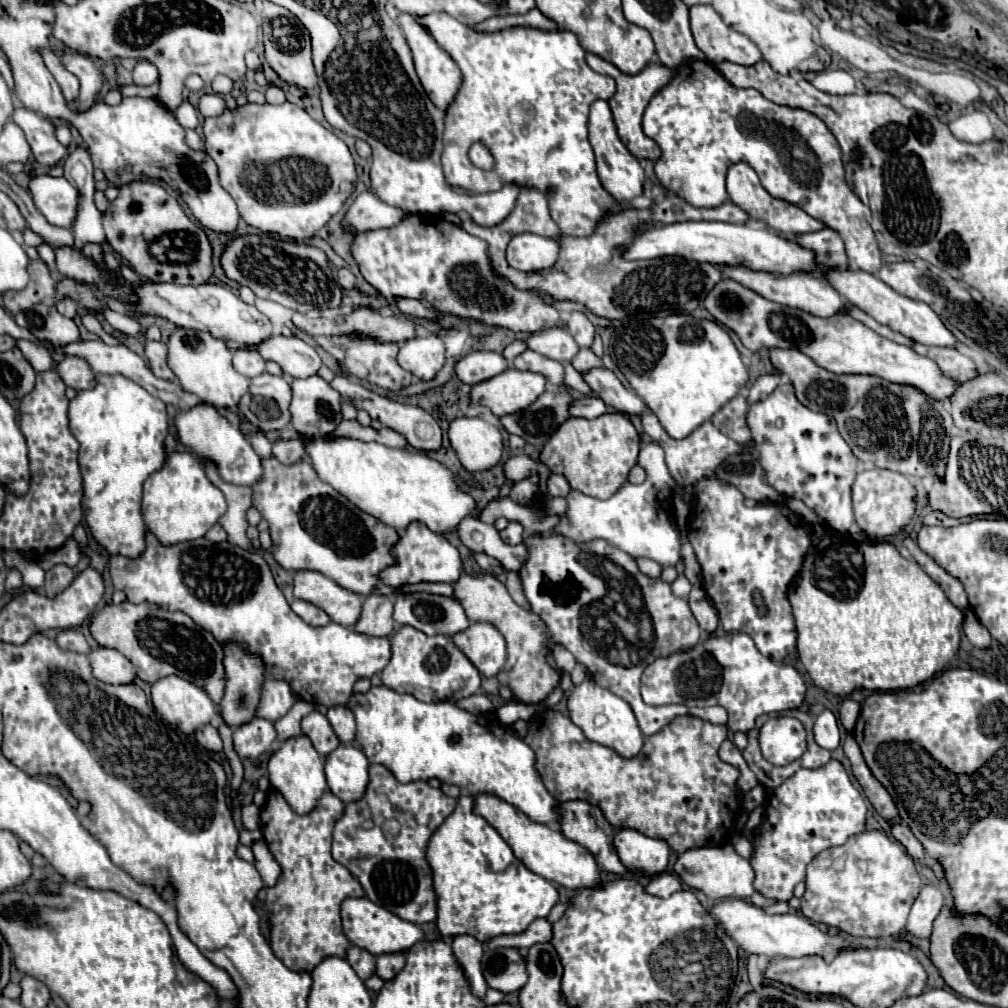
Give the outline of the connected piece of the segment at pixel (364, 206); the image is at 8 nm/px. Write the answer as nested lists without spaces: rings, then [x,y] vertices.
[[[363,192],[351,204],[345,222],[357,232],[365,232],[369,228],[391,228],[405,218],[407,212],[403,208],[379,200],[375,192]]]

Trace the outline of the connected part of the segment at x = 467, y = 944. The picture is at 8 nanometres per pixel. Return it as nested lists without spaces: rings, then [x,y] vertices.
[[[457,936],[453,940],[453,952],[459,960],[459,964],[465,968],[465,974],[471,980],[471,988],[475,996],[481,996],[481,988],[487,988],[485,978],[481,974],[481,956],[483,956],[483,944],[473,936]]]

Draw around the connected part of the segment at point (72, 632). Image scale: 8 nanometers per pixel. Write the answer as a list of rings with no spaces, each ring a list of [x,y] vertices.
[[[76,629],[62,630],[57,634],[57,644],[65,650],[73,650],[73,652],[89,652],[89,644],[85,640],[85,636]]]

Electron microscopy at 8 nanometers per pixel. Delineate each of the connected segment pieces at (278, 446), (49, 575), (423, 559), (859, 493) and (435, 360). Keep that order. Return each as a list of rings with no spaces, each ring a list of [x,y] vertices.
[[[279,438],[273,442],[273,454],[283,464],[293,464],[297,460],[307,458],[301,440],[285,440],[285,438]]]
[[[57,564],[55,568],[47,570],[45,572],[45,586],[43,586],[43,592],[47,596],[55,596],[57,592],[63,592],[75,578],[75,572],[65,566],[65,564]]]
[[[411,522],[401,538],[391,548],[391,556],[395,564],[383,568],[379,578],[387,586],[403,586],[403,584],[419,584],[419,582],[449,582],[453,584],[461,572],[461,558],[453,544],[449,544],[441,534],[431,532],[421,522]]]
[[[865,470],[857,474],[855,484],[853,484],[853,512],[855,512],[855,522],[867,532],[871,538],[885,538],[889,534],[899,532],[913,516],[915,512],[915,500],[913,500],[913,486],[911,482],[891,470]]]
[[[439,336],[411,338],[399,350],[399,364],[423,380],[435,378],[445,364],[445,342]]]

